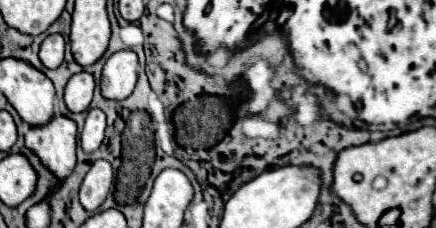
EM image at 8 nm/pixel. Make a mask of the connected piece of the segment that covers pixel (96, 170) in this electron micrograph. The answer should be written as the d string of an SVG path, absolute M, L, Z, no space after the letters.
M96 160L92 164L92 168L88 170L88 174L82 180L78 198L82 208L86 208L88 212L94 212L100 208L100 204L106 200L110 188L114 182L114 170L110 166L110 162L106 160Z

